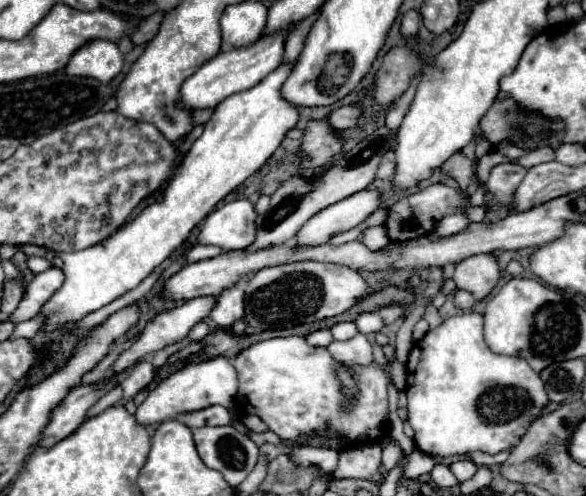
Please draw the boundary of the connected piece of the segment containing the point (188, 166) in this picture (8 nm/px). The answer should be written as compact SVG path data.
M294 63L280 65L262 79L262 83L230 95L214 109L204 125L204 133L194 141L182 165L166 185L160 203L146 205L106 241L84 251L60 255L64 259L64 283L40 307L38 313L46 319L40 331L54 331L66 323L74 323L140 285L176 247L186 241L190 231L220 199L266 163L266 159L280 147L284 135L298 123L296 107L280 95L280 87L292 67Z

